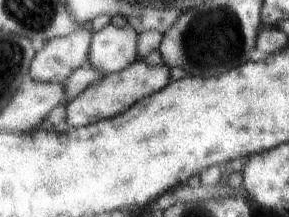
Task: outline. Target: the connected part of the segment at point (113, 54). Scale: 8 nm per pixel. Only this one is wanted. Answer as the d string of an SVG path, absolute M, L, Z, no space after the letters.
M113 24L93 31L89 46L88 66L100 75L121 72L138 60L137 38L139 33L131 25L117 27Z

